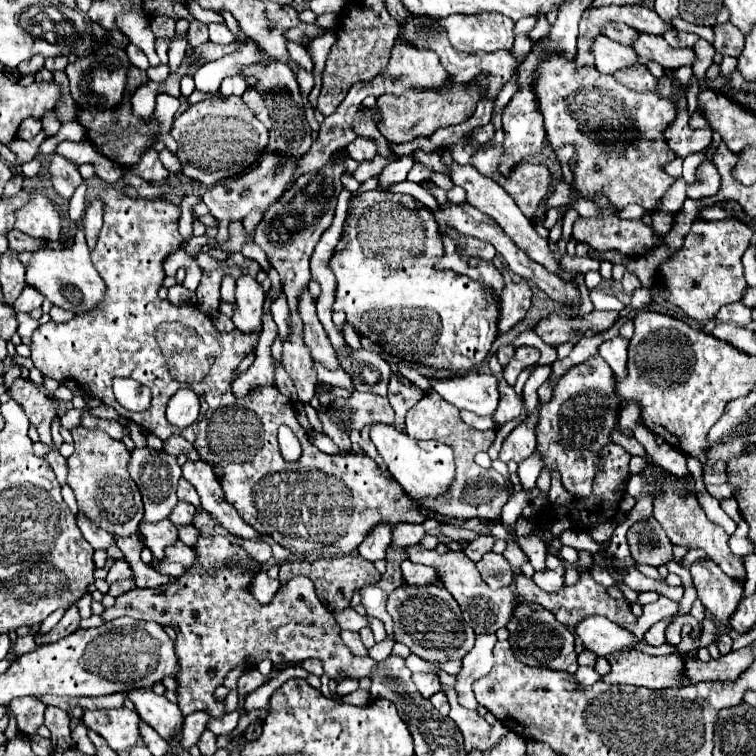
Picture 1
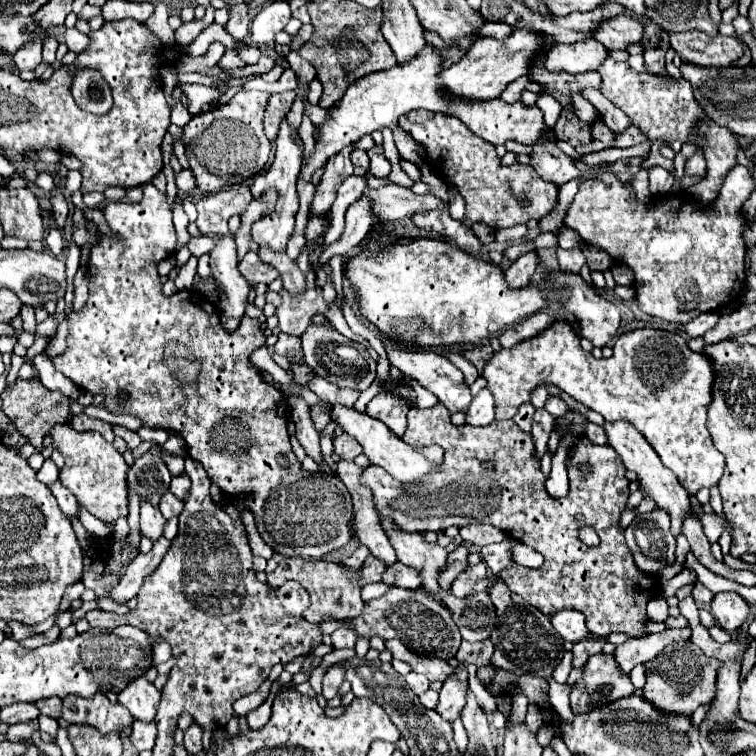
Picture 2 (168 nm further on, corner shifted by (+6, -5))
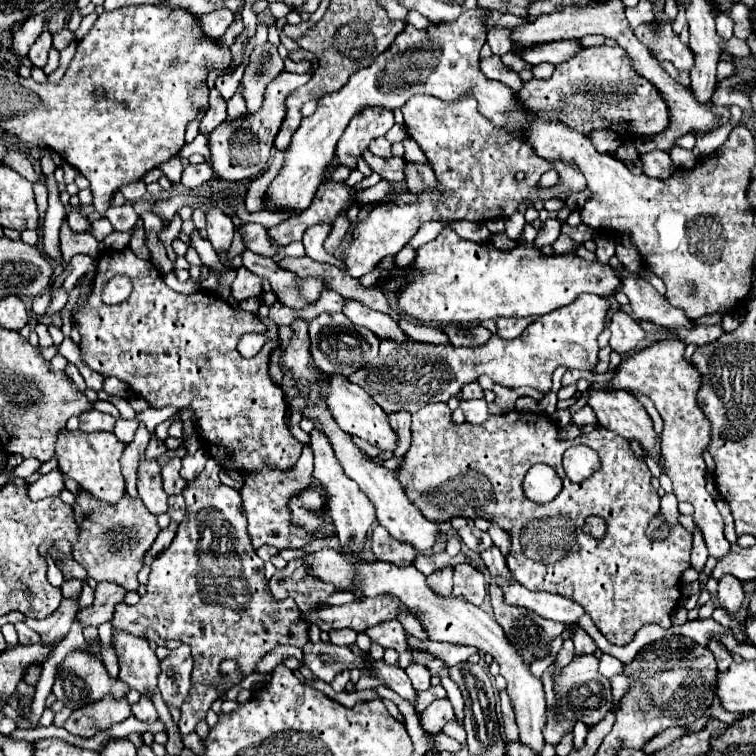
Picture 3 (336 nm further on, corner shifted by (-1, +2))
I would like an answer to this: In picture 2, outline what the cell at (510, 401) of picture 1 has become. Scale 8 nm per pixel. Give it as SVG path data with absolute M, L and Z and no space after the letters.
M484 387L470 403L466 413L466 423L470 425L488 425L496 419L496 399L488 387Z

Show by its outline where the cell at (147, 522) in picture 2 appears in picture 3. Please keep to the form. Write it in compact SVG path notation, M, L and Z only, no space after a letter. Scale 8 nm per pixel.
M141 454L139 468L137 468L137 490L147 506L147 510L155 516L161 512L167 512L167 494L163 492L163 482L161 482L161 466L157 464L155 458L147 460L145 454Z

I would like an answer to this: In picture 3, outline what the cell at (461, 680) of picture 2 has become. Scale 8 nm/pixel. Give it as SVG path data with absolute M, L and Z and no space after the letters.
M435 700L419 714L421 728L427 734L439 734L449 718L453 718L453 706L449 700Z

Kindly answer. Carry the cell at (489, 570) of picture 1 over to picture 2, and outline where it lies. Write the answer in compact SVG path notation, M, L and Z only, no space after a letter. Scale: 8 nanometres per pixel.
M484 563L472 565L466 571L462 571L462 575L458 575L452 583L452 591L458 597L466 597L478 591L488 591L492 585L492 575L488 571L488 567Z

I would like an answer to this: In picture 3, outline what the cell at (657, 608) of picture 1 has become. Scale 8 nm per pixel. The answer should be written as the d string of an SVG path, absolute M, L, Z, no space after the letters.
M565 624L565 628L571 632L571 640L575 642L575 654L577 652L581 652L581 654L593 654L597 650L593 638L583 628L579 628L577 624Z

